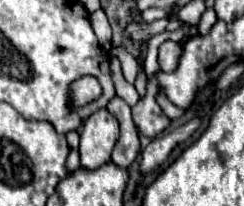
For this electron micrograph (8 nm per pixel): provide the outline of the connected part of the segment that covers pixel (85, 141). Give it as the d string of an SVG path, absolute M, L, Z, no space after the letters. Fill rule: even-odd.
M106 109L90 115L80 131L80 165L84 169L98 169L108 163L116 139L118 121Z

